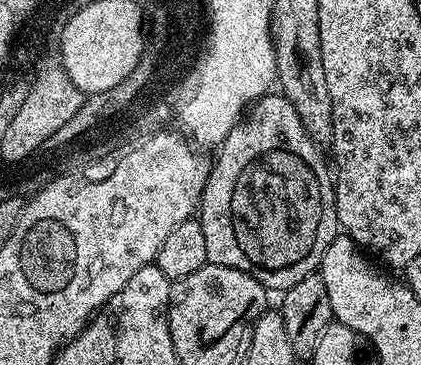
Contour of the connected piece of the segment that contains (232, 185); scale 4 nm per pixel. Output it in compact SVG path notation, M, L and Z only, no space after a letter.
M268 95L259 98L250 106L249 112L229 131L228 137L218 148L216 157L213 157L211 173L207 177L207 182L203 188L203 199L199 202L197 210L197 220L201 223L201 231L205 231L205 249L207 251L207 260L212 265L224 265L233 267L237 271L243 271L253 275L263 284L268 291L286 291L291 289L301 279L305 279L310 273L316 272L322 266L323 256L333 243L335 237L340 236L339 220L337 219L337 207L335 206L335 187L333 184L333 173L325 162L319 158L316 142L305 131L293 103L282 95Z

